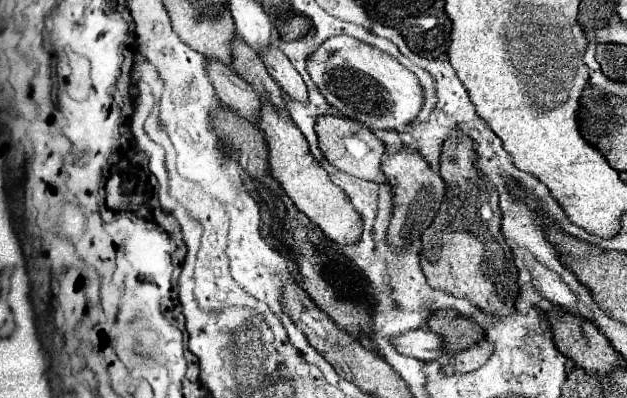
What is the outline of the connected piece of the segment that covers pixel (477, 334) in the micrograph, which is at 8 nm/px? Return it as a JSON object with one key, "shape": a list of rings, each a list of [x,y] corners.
{"shape":[[[451,308],[437,310],[429,320],[429,330],[445,340],[445,352],[461,352],[485,336],[485,330],[475,320],[453,312]]]}

